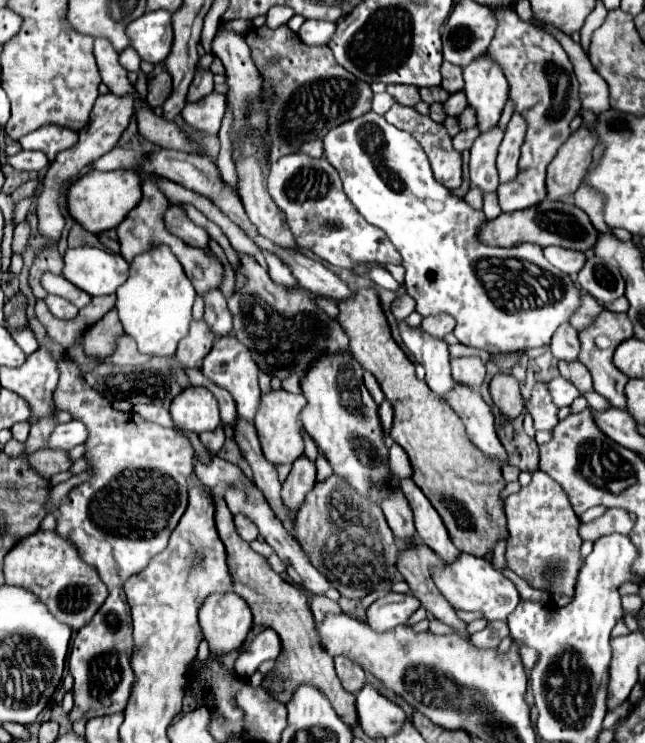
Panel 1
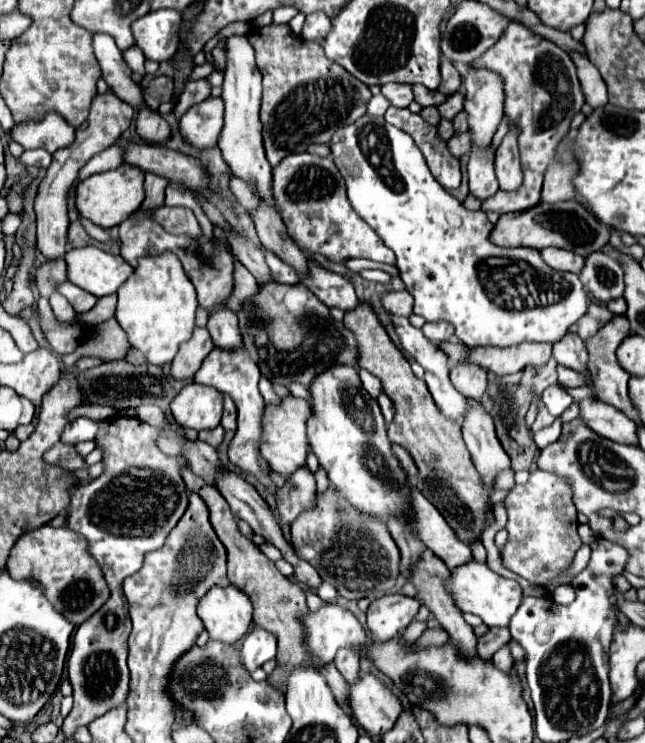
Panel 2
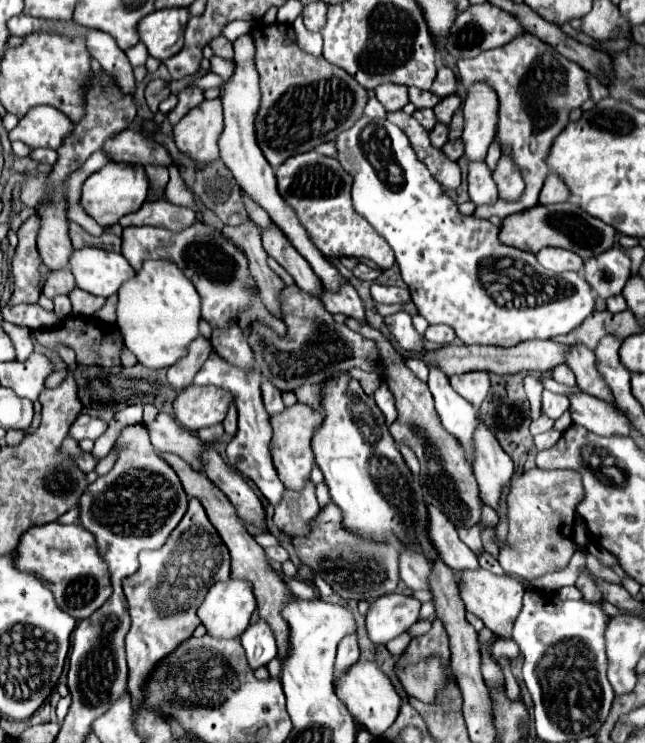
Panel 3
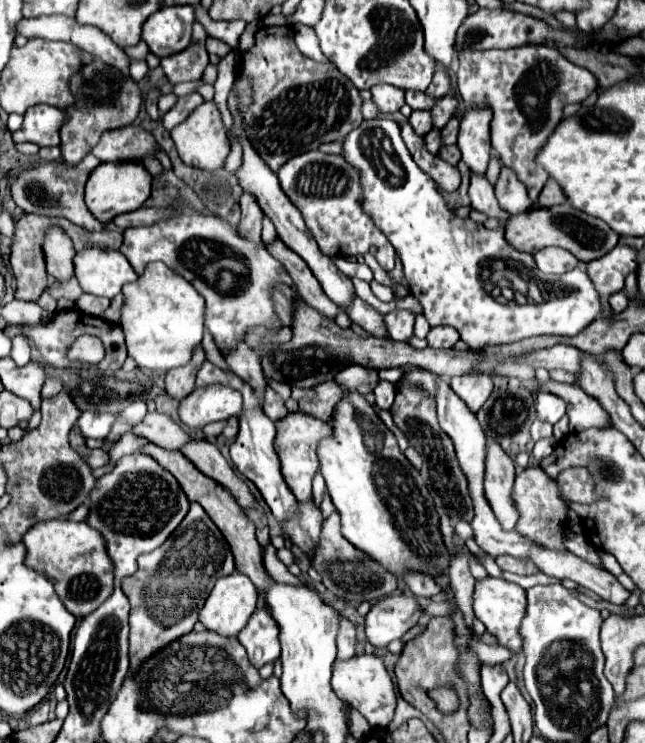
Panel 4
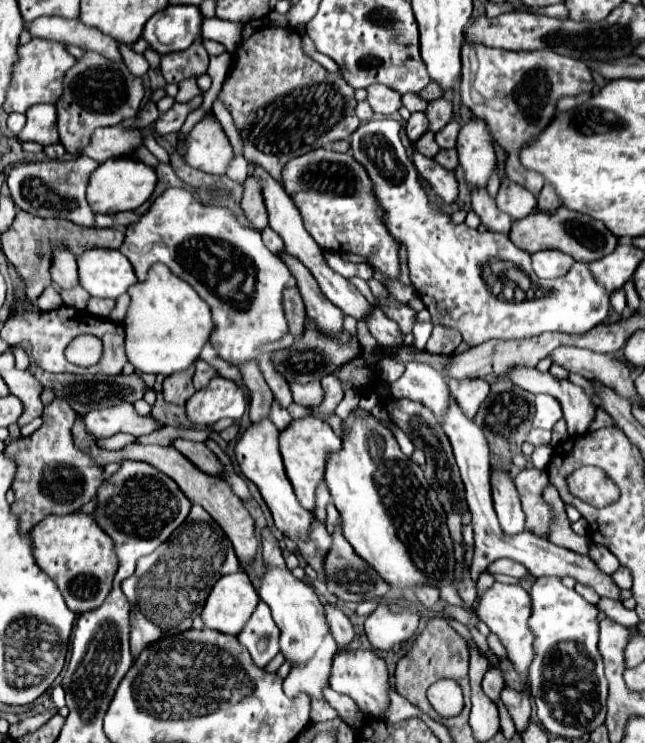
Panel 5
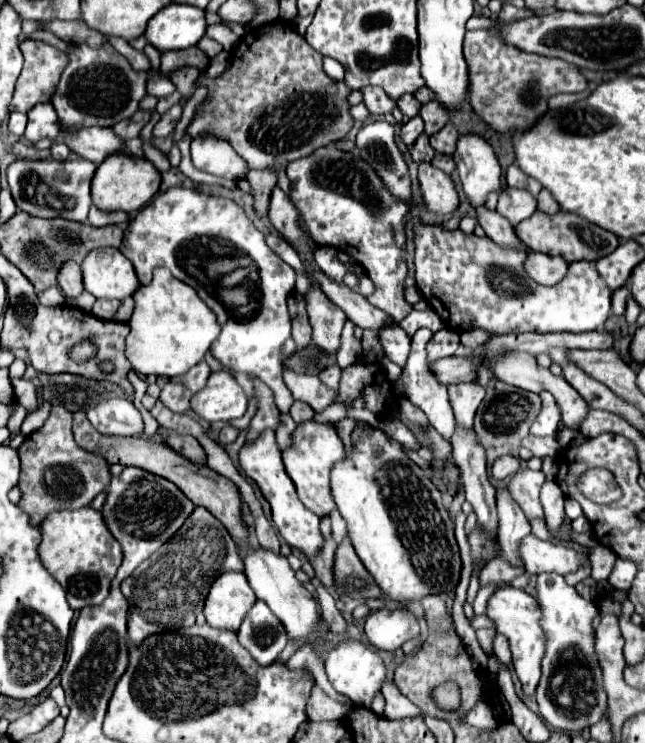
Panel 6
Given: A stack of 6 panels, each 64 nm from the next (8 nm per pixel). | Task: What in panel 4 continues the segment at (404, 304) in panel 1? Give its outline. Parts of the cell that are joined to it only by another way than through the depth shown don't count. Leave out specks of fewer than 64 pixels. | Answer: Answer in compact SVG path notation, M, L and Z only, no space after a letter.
M372 280L372 282L370 282L370 286L372 286L374 296L376 296L378 300L382 300L382 302L392 302L392 300L396 300L396 298L398 298L398 296L396 296L396 292L394 292L390 286L378 284L376 280Z

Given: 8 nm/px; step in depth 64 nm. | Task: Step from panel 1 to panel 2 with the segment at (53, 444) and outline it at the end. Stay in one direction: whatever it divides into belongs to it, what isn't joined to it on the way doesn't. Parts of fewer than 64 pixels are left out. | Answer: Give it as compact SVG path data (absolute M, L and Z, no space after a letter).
M76 418L74 422L68 422L60 434L60 442L64 444L78 444L84 440L94 440L96 436L96 422L90 418Z

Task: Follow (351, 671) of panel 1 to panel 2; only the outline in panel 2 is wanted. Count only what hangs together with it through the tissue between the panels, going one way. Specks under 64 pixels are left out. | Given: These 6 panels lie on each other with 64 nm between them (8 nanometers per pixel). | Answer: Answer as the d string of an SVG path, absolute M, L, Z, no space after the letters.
M348 648L340 650L334 658L334 664L346 682L354 682L360 674L360 656L354 650L348 650Z

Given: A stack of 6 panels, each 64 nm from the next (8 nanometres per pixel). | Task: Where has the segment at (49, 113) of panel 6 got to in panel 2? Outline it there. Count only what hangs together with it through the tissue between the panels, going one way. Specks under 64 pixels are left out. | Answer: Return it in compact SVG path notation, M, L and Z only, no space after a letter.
M54 112L48 114L42 122L30 122L20 124L10 132L12 140L24 146L24 150L32 148L44 148L46 152L54 154L60 148L66 148L74 140L74 128L64 122L62 116L56 116Z

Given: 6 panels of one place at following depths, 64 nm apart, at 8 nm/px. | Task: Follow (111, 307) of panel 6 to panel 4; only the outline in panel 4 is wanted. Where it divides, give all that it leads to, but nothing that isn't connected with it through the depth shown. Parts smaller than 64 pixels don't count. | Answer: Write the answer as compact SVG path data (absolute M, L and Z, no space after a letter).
M82 294L76 300L76 310L90 314L90 316L100 316L108 306L110 306L108 298L98 298L98 296L92 296L92 294Z

